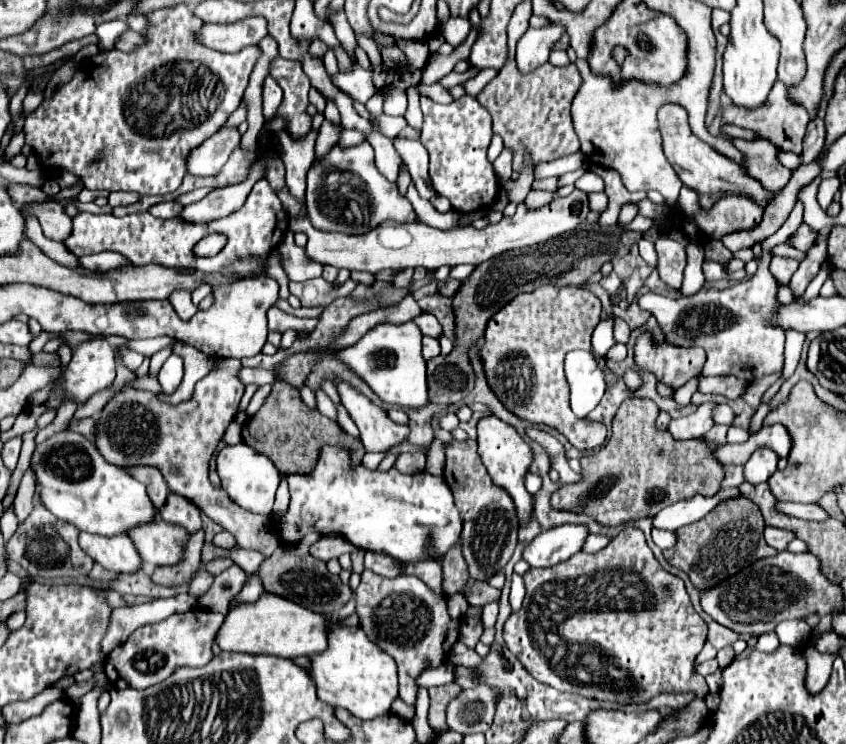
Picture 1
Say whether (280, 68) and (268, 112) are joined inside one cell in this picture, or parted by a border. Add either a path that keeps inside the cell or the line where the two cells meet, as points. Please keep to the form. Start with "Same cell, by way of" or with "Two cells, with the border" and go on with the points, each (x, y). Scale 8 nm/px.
Two cells, with the border (269, 76), (273, 77), (273, 79), (275, 79), (278, 82), (278, 85), (281, 89), (281, 93), (283, 94), (282, 103), (276, 112), (276, 117)

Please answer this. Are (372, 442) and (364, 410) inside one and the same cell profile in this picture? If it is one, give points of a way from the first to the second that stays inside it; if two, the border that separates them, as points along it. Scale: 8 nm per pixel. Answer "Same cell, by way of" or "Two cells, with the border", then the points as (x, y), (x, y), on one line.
Same cell, by way of (371, 426)

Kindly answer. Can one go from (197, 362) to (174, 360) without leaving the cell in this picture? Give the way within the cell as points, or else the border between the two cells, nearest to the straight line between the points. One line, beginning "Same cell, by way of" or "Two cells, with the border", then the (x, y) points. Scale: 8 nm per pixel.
Two cells, with the border (163, 394), (170, 395), (171, 393), (174, 393), (175, 389), (179, 387), (184, 377), (183, 358), (180, 355), (173, 354)

